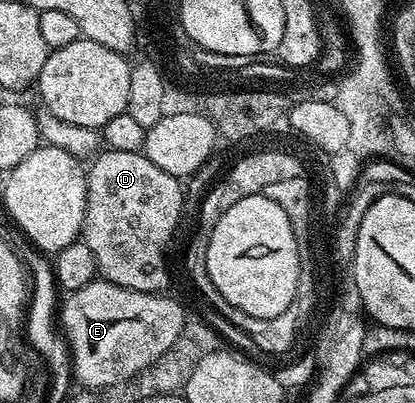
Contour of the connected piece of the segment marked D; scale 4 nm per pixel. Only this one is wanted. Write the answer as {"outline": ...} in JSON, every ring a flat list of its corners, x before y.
{"outline":[[103,149,92,159,86,170,86,211,80,238,92,248,98,273,105,281,149,294,160,294,167,289,170,274,166,271,165,250,182,218,182,186,179,179,164,172,164,168,156,168,142,152]]}

